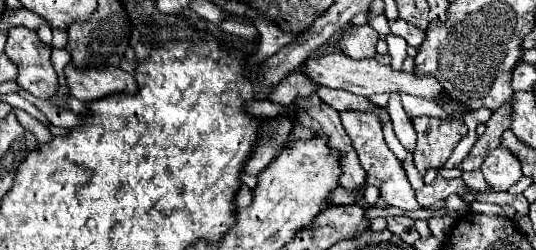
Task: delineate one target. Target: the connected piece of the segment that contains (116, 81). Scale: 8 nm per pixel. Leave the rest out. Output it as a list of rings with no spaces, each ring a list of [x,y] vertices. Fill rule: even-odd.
[[[67,63],[65,79],[69,85],[69,93],[85,103],[103,99],[111,93],[137,91],[133,75],[119,67],[89,67],[89,71],[77,71],[73,63]]]

